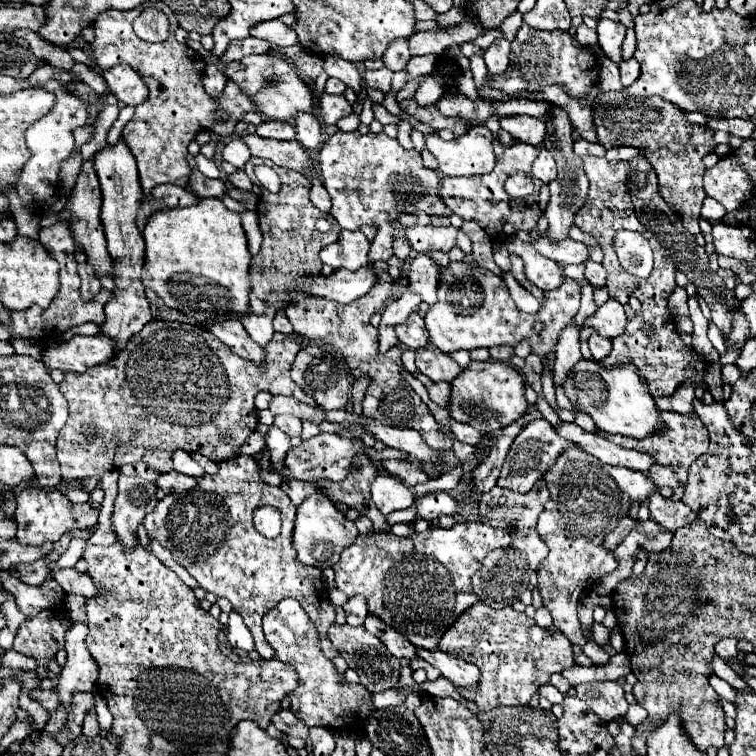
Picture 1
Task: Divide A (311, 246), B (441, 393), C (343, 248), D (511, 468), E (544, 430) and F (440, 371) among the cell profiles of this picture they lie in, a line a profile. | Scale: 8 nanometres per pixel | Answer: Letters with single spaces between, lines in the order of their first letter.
A
B
C
D E
F

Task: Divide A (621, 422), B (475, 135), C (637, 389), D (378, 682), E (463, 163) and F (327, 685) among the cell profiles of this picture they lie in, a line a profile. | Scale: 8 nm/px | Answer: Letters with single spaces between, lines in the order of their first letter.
A C
B E
D
F

